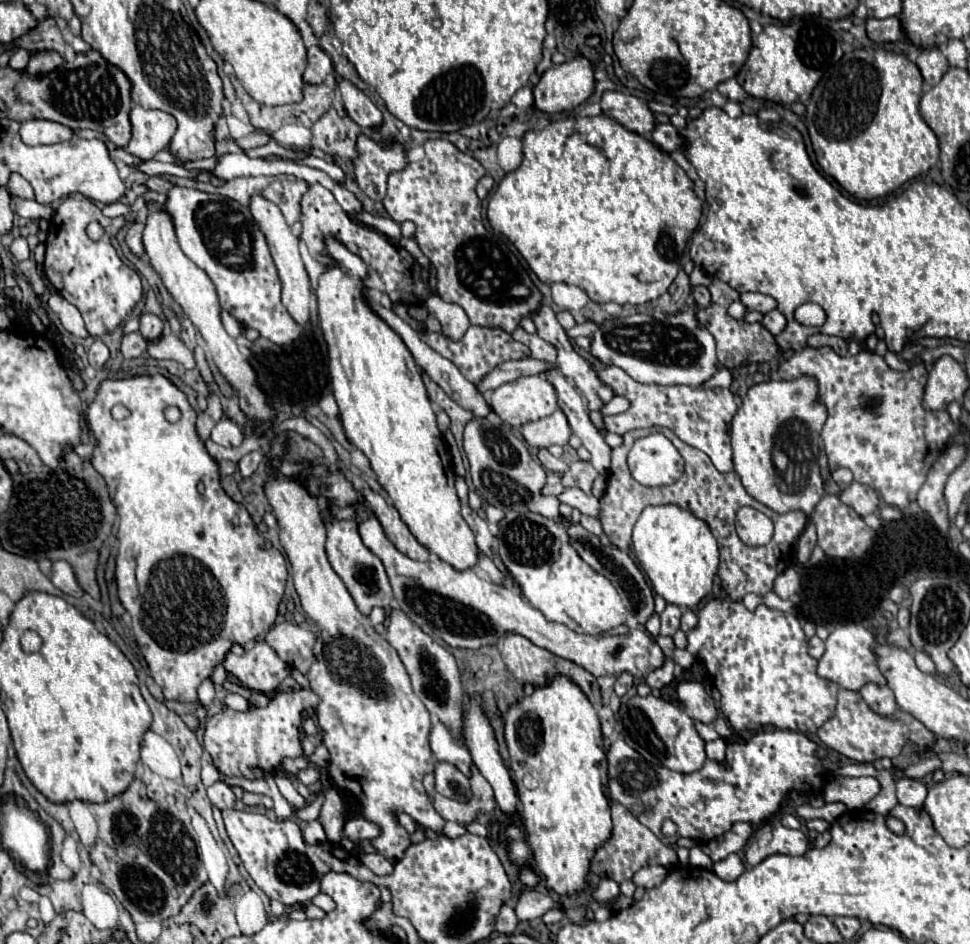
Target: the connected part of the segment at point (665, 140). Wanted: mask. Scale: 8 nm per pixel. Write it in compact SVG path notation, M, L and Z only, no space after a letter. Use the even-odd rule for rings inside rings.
M658 123L652 131L652 141L664 151L682 149L682 137L678 137L678 129L672 123Z

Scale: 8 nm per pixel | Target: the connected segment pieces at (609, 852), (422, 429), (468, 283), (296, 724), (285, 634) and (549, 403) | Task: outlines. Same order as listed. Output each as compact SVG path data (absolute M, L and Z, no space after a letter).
M612 803L612 837L596 851L594 859L592 859L592 867L590 871L600 875L600 877L608 877L614 879L618 883L632 879L634 873L646 865L662 865L666 869L674 869L680 865L678 855L672 847L664 845L648 827L644 827L626 807Z
M326 239L326 253L338 261L338 267L328 267L320 275L318 283L318 315L324 339L328 343L328 367L336 403L340 407L340 419L346 437L368 457L372 471L378 475L378 483L384 487L402 521L408 525L412 535L442 561L454 569L470 569L478 563L478 545L474 533L460 513L460 499L454 487L456 475L450 467L450 454L442 441L442 433L436 423L422 375L414 363L412 353L404 341L362 301L362 279L368 273L368 265L354 253L350 253L336 239Z
M444 139L426 141L424 151L426 155L422 161L410 163L404 171L392 173L388 177L388 193L384 197L384 209L396 223L412 221L416 225L418 245L436 267L438 295L444 301L458 303L466 311L470 323L478 327L502 327L504 331L512 333L524 315L530 315L534 309L538 309L542 295L528 277L526 269L516 259L516 255L508 249L508 245L496 243L496 239L482 225L480 199L474 187L478 179L486 175L486 169L472 155L460 151L454 143Z
M298 687L288 693L278 693L266 707L250 707L248 711L234 711L230 707L206 719L202 747L212 765L224 773L246 779L260 779L266 773L276 773L284 757L300 757L300 725L306 709L316 709L320 697L312 689Z
M278 623L266 633L266 643L286 661L292 669L298 669L302 673L308 673L312 661L314 661L314 643L316 637L312 631L302 629L294 623Z
M542 375L520 377L494 389L490 407L510 427L522 427L524 423L548 417L558 409L556 389Z

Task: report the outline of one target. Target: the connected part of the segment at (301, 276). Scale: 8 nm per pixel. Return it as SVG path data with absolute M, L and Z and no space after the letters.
M252 195L252 199L250 199L250 211L252 211L252 217L256 219L260 231L264 233L264 237L266 237L266 241L270 245L270 253L274 257L274 263L278 267L278 273L280 273L280 279L282 279L282 303L286 305L288 313L300 325L304 325L310 319L310 283L308 283L308 275L306 275L304 263L300 259L298 239L290 231L288 223L284 221L284 215L278 209L278 205L272 203L270 199L266 199L262 195Z

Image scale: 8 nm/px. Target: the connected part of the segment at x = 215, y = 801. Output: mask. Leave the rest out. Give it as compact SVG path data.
M216 781L212 787L208 787L208 797L210 797L212 805L218 807L220 811L236 807L236 797L234 797L232 789L228 785L224 785L222 781Z

